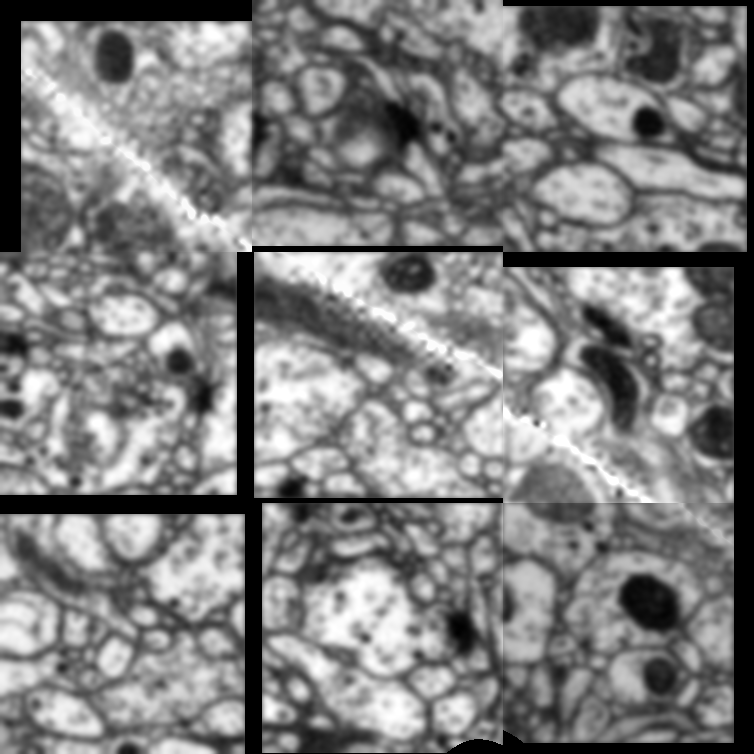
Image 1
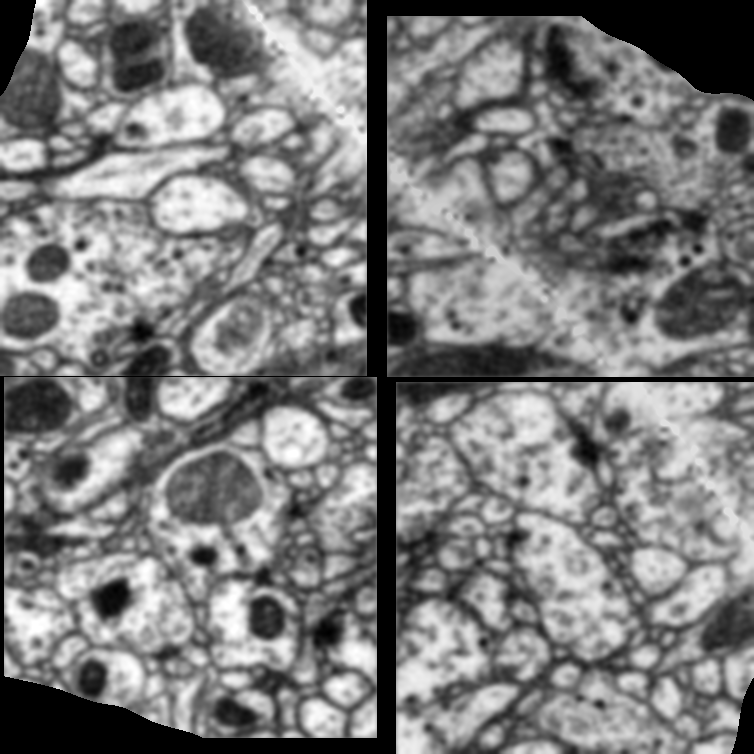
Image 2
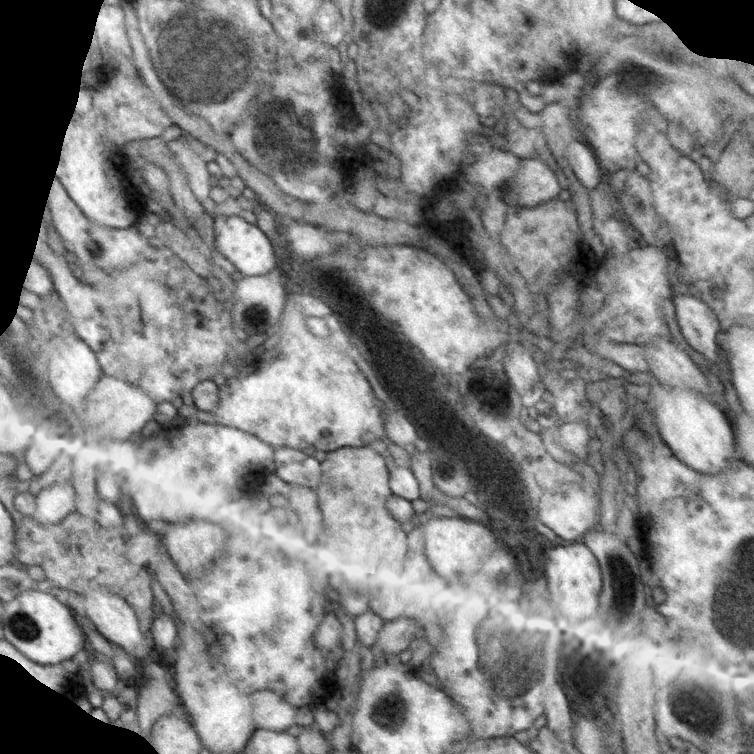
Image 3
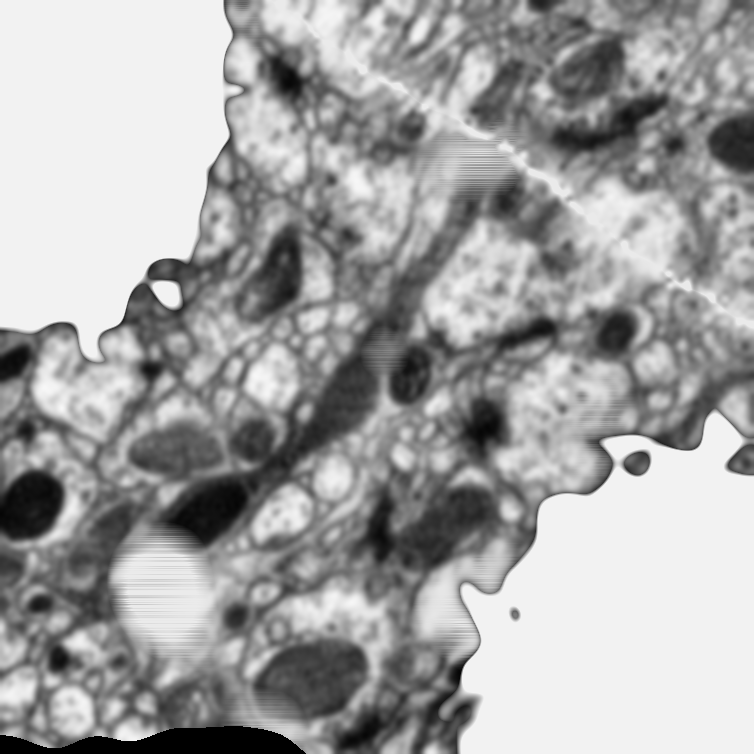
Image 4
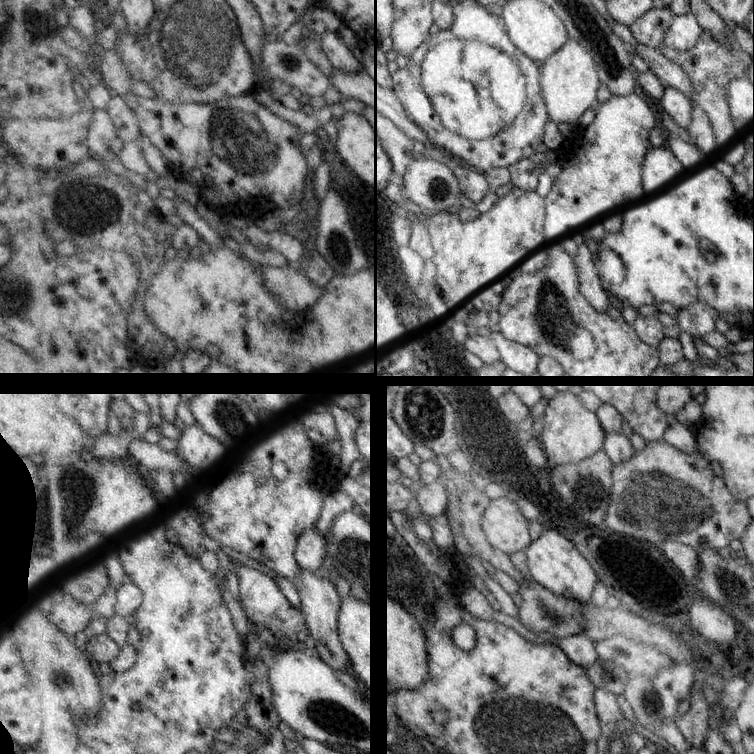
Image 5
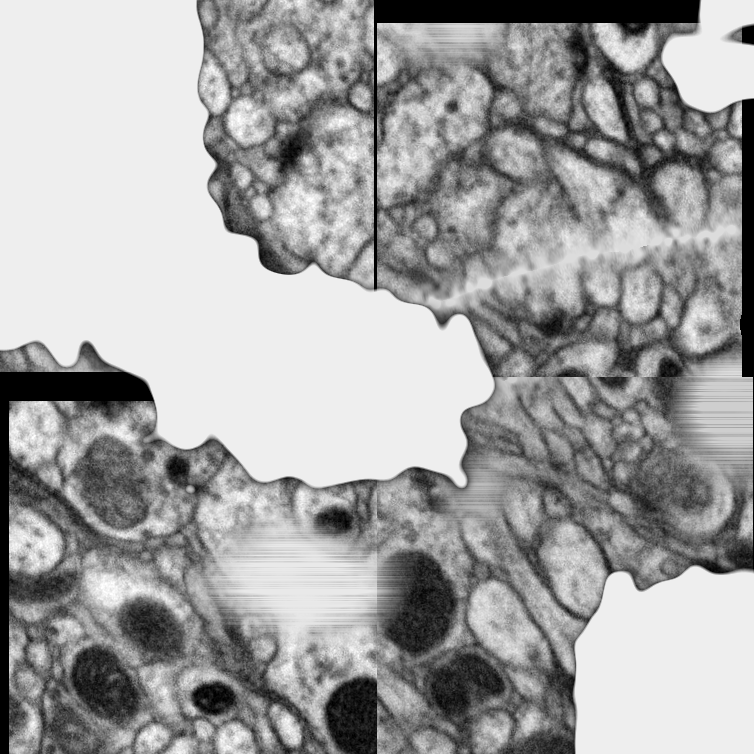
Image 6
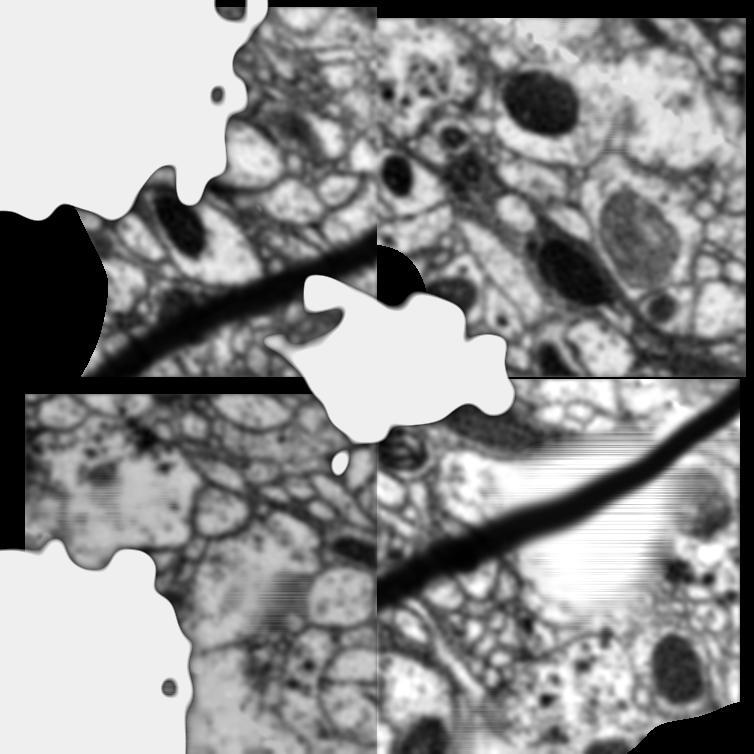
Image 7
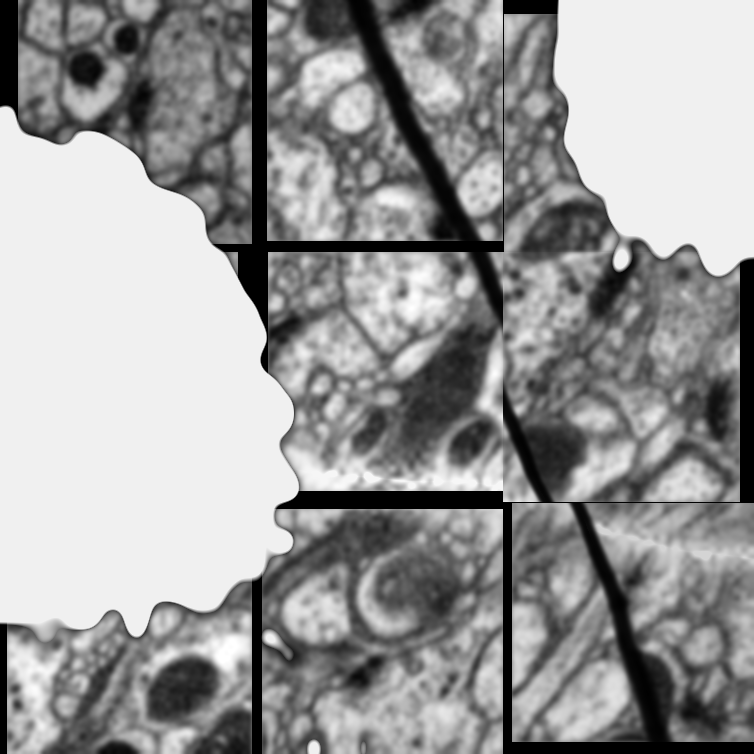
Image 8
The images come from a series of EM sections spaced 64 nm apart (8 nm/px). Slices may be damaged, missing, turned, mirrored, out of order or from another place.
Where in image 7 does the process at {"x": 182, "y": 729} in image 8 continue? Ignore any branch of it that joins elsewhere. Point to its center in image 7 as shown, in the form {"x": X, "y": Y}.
{"x": 415, "y": 235}

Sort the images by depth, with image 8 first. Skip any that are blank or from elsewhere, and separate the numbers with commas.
8, 6, 2, 1, 3, 7, 5, 4

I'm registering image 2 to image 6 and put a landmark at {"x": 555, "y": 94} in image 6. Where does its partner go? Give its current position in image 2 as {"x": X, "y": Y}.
{"x": 558, "y": 717}

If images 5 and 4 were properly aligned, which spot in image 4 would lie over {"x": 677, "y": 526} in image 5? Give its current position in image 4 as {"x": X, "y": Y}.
{"x": 167, "y": 470}

